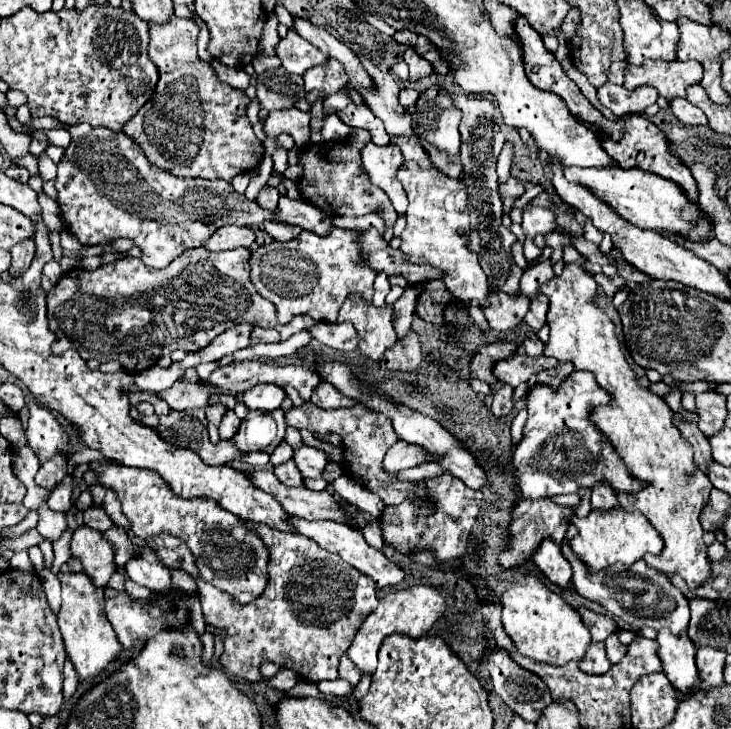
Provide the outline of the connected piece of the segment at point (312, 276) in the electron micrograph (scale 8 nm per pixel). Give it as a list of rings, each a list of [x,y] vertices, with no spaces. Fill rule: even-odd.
[[[332,227],[324,237],[312,231],[302,231],[300,237],[294,237],[292,241],[272,241],[252,251],[250,281],[256,291],[276,307],[278,321],[282,325],[292,321],[296,315],[310,315],[314,321],[332,323],[350,293],[358,291],[366,301],[372,301],[376,271],[360,261],[356,239],[356,231]]]

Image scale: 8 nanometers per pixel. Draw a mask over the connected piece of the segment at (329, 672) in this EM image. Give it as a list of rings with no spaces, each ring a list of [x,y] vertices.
[[[244,521],[244,525],[248,525],[254,533],[260,533],[260,539],[264,541],[264,545],[268,545],[268,551],[272,557],[272,561],[268,561],[268,589],[264,589],[264,593],[256,601],[242,605],[236,599],[232,599],[228,593],[218,593],[218,589],[206,583],[202,577],[194,577],[206,623],[210,627],[226,629],[224,653],[220,657],[222,667],[248,681],[264,679],[260,673],[260,665],[264,661],[292,669],[302,679],[314,681],[314,683],[322,679],[338,679],[340,655],[350,647],[362,621],[378,605],[374,581],[362,575],[360,571],[352,569],[352,565],[348,565],[338,555],[320,549],[312,539],[304,535],[268,529],[268,525],[256,525],[252,521]]]

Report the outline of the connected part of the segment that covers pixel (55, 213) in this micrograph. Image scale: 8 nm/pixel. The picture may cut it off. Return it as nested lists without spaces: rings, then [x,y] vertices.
[[[38,195],[38,203],[42,207],[42,217],[44,217],[44,223],[50,231],[62,231],[64,225],[62,225],[62,219],[60,219],[60,209],[58,209],[58,203],[46,195]]]

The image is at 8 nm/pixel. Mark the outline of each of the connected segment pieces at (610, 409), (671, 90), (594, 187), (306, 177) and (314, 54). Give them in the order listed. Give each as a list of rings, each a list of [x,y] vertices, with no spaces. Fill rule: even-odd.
[[[584,257],[566,265],[566,269],[558,277],[550,279],[548,283],[544,283],[540,287],[540,293],[550,299],[550,307],[548,307],[548,315],[546,315],[546,323],[550,327],[550,341],[546,343],[542,355],[554,357],[560,363],[570,361],[574,365],[574,371],[592,371],[598,385],[604,391],[608,391],[608,395],[612,397],[612,401],[608,405],[600,405],[600,407],[592,409],[590,421],[608,437],[610,445],[616,449],[620,459],[626,463],[628,473],[634,479],[648,485],[646,489],[640,489],[640,491],[634,493],[636,505],[628,503],[628,499],[624,499],[624,493],[616,493],[616,497],[618,497],[620,505],[626,507],[628,511],[640,511],[656,527],[656,531],[664,539],[662,553],[648,555],[646,563],[660,573],[678,573],[688,583],[690,589],[696,589],[698,585],[702,585],[704,581],[710,579],[710,559],[706,555],[706,543],[702,539],[704,531],[700,527],[698,517],[700,517],[704,503],[708,501],[708,495],[712,491],[712,483],[710,483],[710,479],[706,477],[704,471],[696,469],[696,463],[694,463],[694,457],[692,457],[692,447],[688,445],[688,441],[682,439],[680,431],[674,427],[672,409],[666,405],[666,401],[662,397],[654,395],[652,391],[638,387],[636,373],[632,371],[632,367],[624,359],[624,353],[622,353],[620,343],[616,339],[614,323],[596,305],[596,291],[598,291],[598,285],[594,281],[594,273],[590,271]]]
[[[644,61],[644,65],[626,65],[624,87],[636,89],[650,85],[666,99],[686,97],[686,87],[700,83],[702,65],[698,61]]]
[[[618,165],[600,167],[600,169],[582,169],[582,167],[564,167],[564,177],[572,183],[580,183],[590,189],[600,201],[604,201],[612,211],[616,211],[622,219],[630,221],[640,229],[650,229],[664,235],[684,235],[694,241],[706,241],[712,235],[712,227],[700,215],[694,203],[690,203],[684,191],[654,173],[646,173],[640,169],[620,169]]]
[[[352,129],[352,133],[352,141],[308,145],[306,149],[300,149],[300,165],[304,167],[304,175],[300,179],[302,197],[308,203],[318,205],[328,215],[362,217],[366,213],[378,213],[386,221],[386,225],[392,227],[398,213],[392,209],[388,195],[384,195],[382,189],[372,185],[360,169],[360,149],[370,141],[370,135],[364,129]]]
[[[288,29],[288,35],[280,39],[280,43],[276,45],[276,55],[280,57],[282,67],[288,73],[296,75],[302,75],[308,67],[314,67],[328,59],[324,53],[320,53],[320,49],[304,41],[294,29]]]

